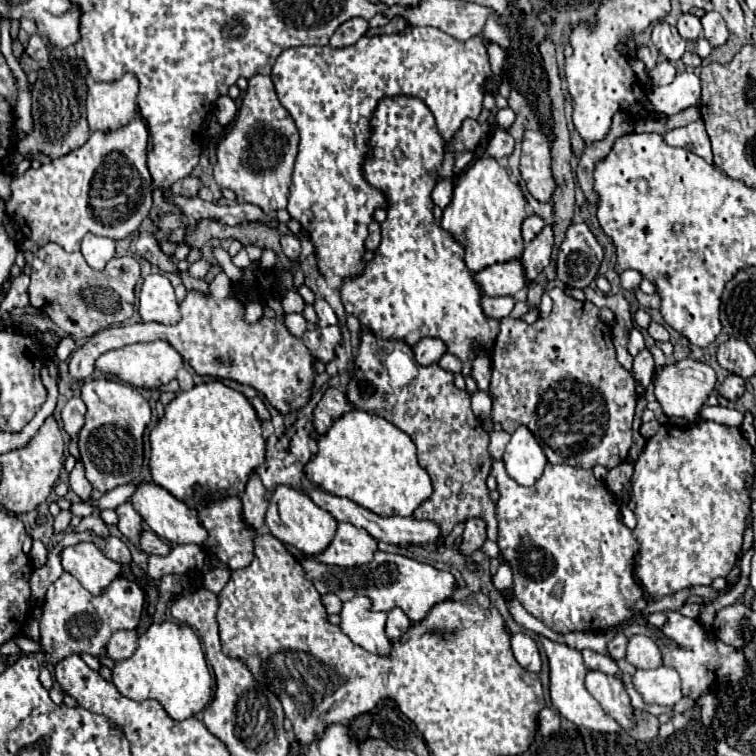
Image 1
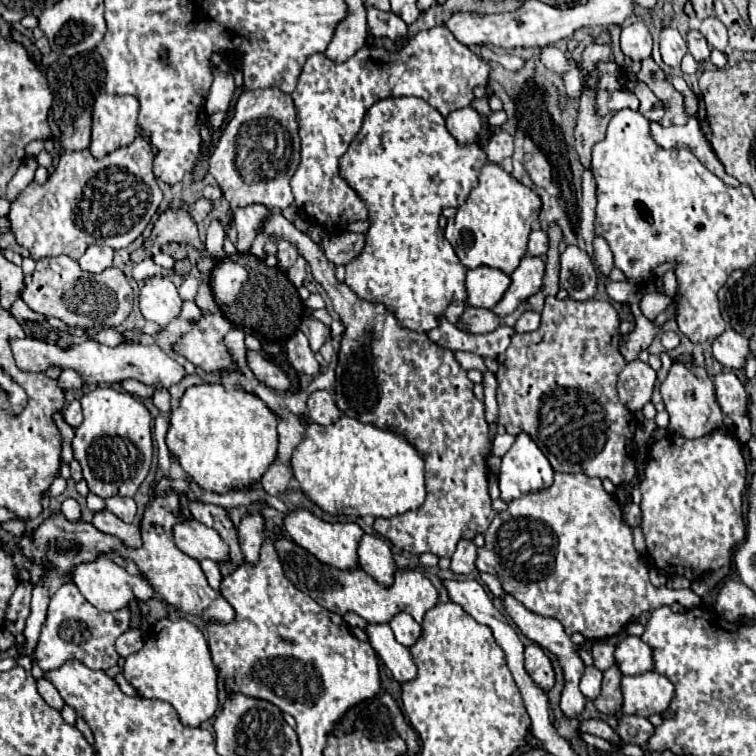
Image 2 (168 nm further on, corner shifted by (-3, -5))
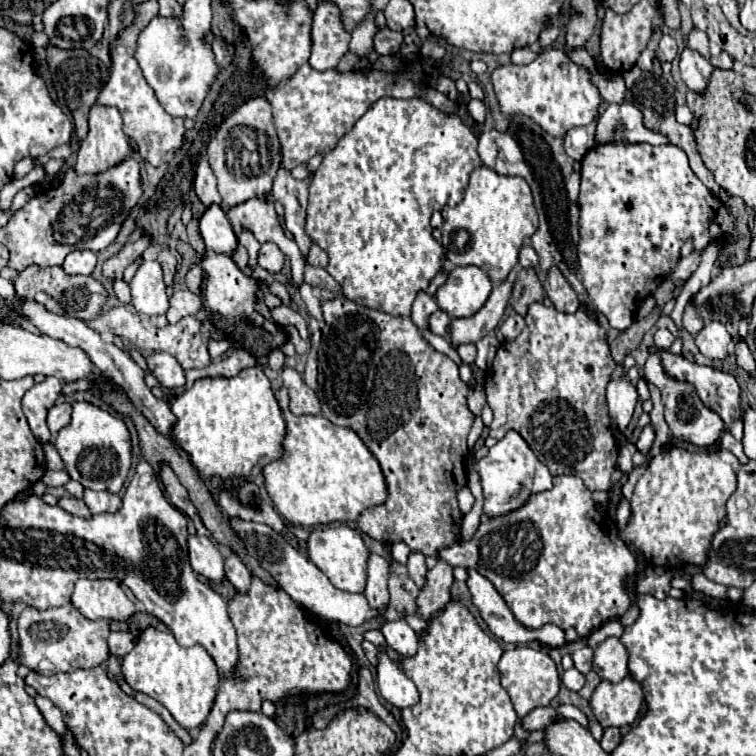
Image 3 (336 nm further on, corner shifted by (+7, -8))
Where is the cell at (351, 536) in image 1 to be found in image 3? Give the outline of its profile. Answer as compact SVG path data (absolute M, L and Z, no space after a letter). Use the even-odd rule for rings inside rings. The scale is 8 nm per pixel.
M370 554L368 584L364 592L372 610L386 612L388 608L388 562L382 556Z

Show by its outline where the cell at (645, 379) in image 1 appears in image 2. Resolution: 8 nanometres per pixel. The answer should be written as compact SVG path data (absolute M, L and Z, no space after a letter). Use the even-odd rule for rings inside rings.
M630 361L620 373L618 379L618 395L622 403L634 413L640 411L650 399L656 383L656 371L642 361Z

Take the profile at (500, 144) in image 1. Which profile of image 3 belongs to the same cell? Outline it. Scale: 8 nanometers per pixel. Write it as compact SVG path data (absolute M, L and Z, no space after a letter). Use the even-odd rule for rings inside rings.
M482 132L482 134L480 134L478 154L480 154L482 162L484 162L488 168L494 168L494 162L496 162L496 156L498 156L498 144L496 144L494 132Z

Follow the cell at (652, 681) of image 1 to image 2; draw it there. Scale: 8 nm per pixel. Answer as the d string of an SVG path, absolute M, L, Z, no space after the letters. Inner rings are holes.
M648 671L632 677L622 677L622 713L650 717L664 713L674 699L674 685L668 677Z

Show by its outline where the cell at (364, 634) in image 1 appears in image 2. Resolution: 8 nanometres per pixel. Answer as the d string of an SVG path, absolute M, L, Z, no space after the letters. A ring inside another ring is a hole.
M368 623L364 633L368 635L368 643L380 655L382 663L392 671L392 677L396 681L410 681L416 677L416 665L410 657L408 647L400 645L394 639L388 623Z

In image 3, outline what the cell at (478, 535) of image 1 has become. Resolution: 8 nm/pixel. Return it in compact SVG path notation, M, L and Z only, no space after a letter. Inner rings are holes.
M442 560L436 562L434 568L426 572L426 582L420 588L420 594L416 598L418 614L424 620L436 618L444 606L450 602L450 586L452 586L452 566L444 564Z

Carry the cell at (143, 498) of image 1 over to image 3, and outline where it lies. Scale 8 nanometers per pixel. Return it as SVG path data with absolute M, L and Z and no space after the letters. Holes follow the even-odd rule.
M198 534L190 536L188 550L190 550L190 564L192 564L194 572L198 572L214 582L224 580L224 560L222 560L218 548L210 542L210 538L198 536Z

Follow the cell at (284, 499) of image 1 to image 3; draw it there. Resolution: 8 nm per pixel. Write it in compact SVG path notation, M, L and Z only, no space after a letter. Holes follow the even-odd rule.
M342 524L336 528L322 528L322 530L314 530L310 532L308 538L308 554L310 560L330 578L330 582L346 592L358 592L362 594L366 588L366 578L368 578L368 556L370 550L364 544L360 532L352 530L350 526Z

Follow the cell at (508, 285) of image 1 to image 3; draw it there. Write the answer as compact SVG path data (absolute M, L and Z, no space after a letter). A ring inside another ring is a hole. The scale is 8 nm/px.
M456 266L436 292L436 304L450 318L466 318L476 314L488 300L492 282L488 274L476 266Z

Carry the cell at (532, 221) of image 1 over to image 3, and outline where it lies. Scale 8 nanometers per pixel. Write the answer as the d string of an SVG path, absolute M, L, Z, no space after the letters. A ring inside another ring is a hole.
M524 244L520 250L520 266L522 268L538 268L538 254L530 244Z

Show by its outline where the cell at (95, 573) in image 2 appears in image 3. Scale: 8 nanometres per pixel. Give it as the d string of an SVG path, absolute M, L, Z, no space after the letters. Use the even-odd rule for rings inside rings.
M88 580L76 582L72 604L90 620L128 620L136 610L134 602L124 594L114 580Z

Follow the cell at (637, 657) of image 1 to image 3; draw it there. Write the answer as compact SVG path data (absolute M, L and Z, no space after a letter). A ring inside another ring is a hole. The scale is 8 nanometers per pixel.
M606 638L594 650L594 672L608 682L620 682L628 676L628 652L618 638Z

